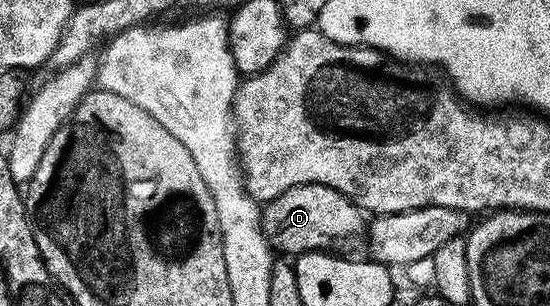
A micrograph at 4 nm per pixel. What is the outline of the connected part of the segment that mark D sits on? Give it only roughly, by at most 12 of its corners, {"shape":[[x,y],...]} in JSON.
{"shape":[[315,182],[265,203],[286,254],[363,233],[367,211]]}

